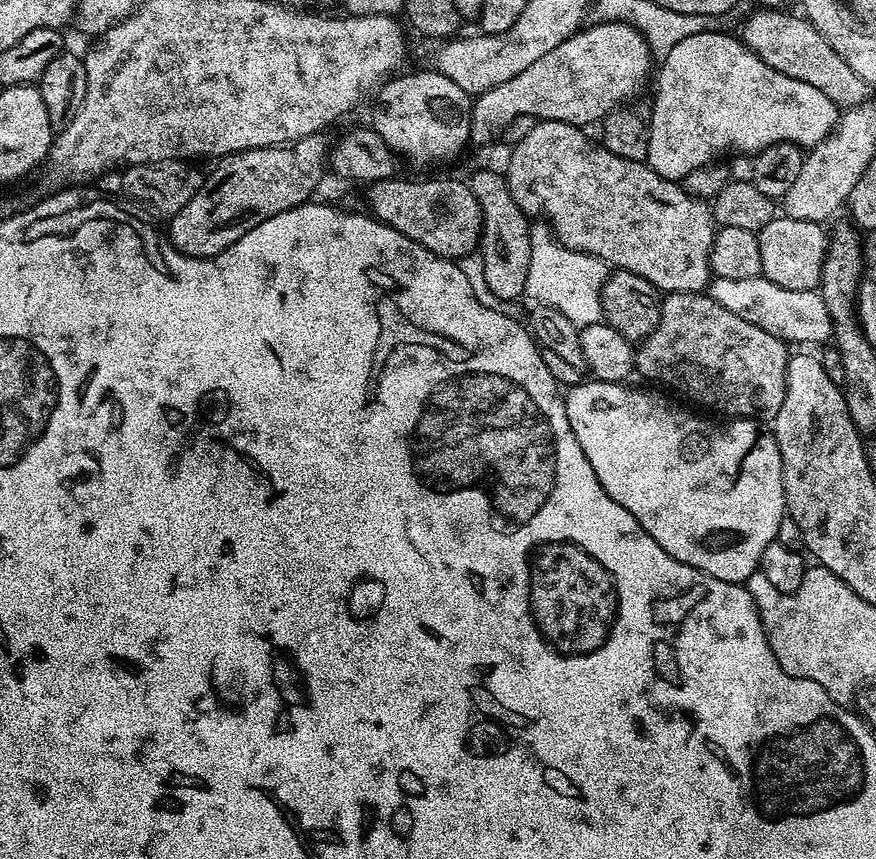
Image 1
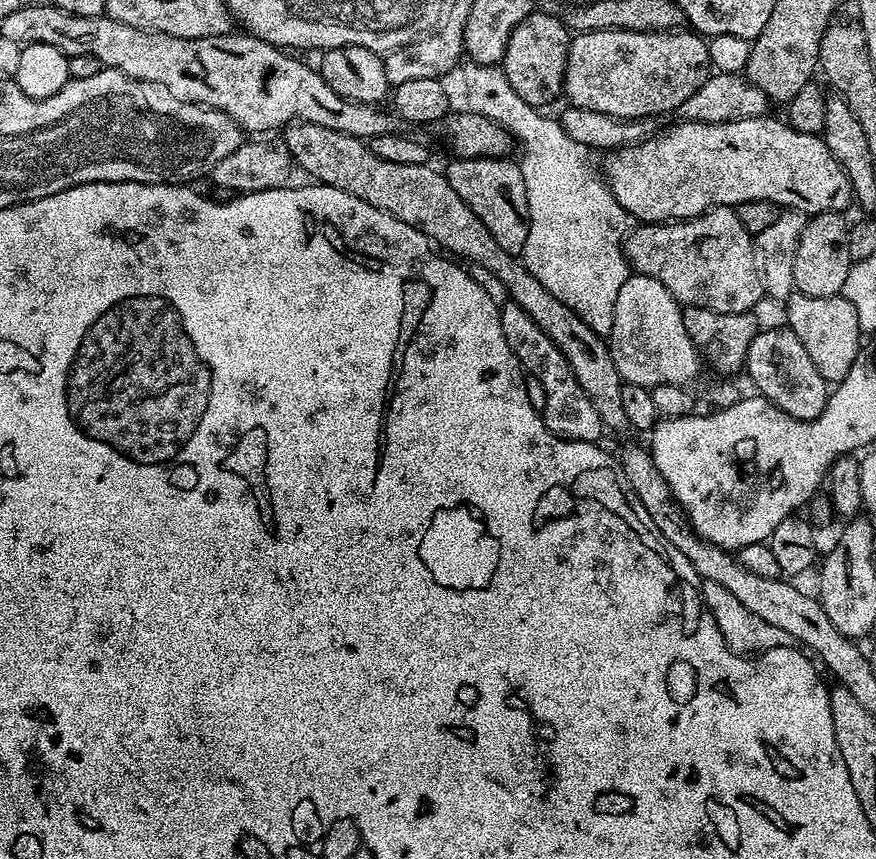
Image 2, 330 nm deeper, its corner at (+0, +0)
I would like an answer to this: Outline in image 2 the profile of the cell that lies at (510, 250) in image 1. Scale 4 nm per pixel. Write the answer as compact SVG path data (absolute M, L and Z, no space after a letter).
M502 156L449 159L446 175L450 186L478 214L482 226L494 234L494 242L511 256L519 257L526 246L526 234L530 234L530 210L526 202L526 186L522 170L515 159Z

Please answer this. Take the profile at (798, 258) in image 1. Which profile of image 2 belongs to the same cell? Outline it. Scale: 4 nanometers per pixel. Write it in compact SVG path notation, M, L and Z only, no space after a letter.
M817 212L805 223L798 250L794 254L794 282L796 291L803 296L810 298L830 298L843 293L846 274L854 261L850 258L850 246L848 245L849 221L844 221L845 217L838 212Z

